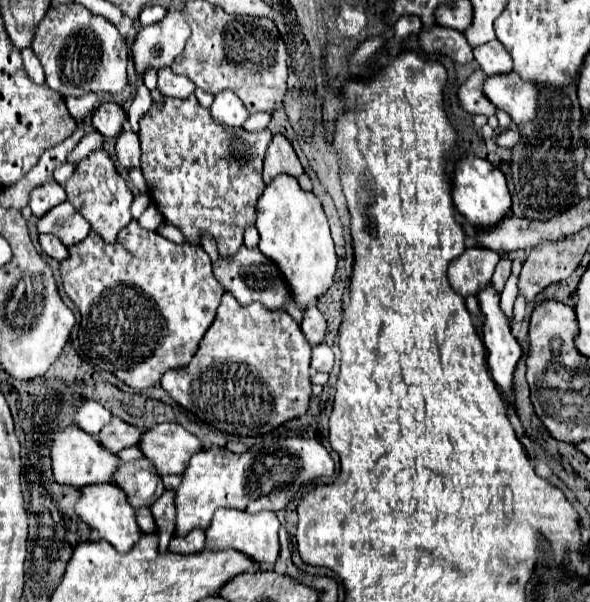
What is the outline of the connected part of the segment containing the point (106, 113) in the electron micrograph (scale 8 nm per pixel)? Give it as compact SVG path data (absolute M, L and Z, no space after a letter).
M107 102L107 104L99 104L91 116L91 124L95 126L97 132L101 132L105 138L113 138L117 136L123 128L125 128L127 116L123 112L123 108L115 102Z

